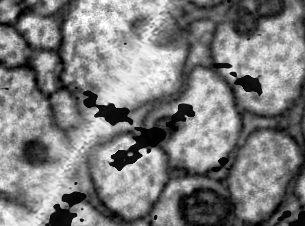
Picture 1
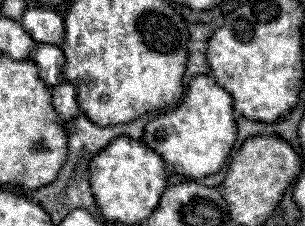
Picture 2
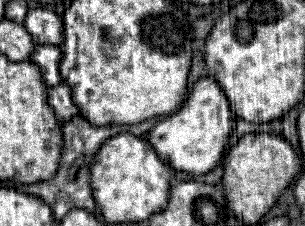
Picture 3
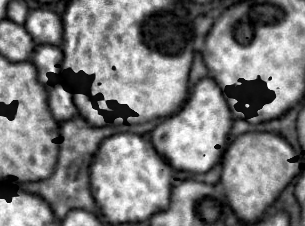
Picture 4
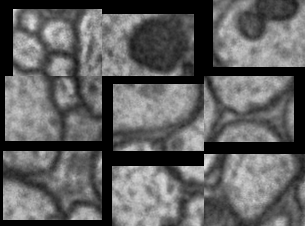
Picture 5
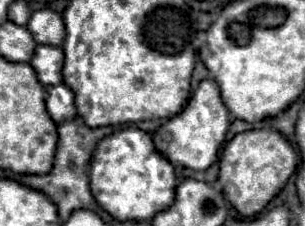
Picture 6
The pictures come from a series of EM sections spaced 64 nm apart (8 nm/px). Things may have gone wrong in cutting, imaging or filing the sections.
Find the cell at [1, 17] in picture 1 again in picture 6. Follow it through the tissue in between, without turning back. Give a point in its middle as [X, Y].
[20, 13]

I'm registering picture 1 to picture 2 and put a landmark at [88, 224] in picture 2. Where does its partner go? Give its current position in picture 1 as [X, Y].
[91, 217]

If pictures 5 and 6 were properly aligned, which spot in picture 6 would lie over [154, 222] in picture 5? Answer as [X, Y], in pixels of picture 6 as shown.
[145, 208]

